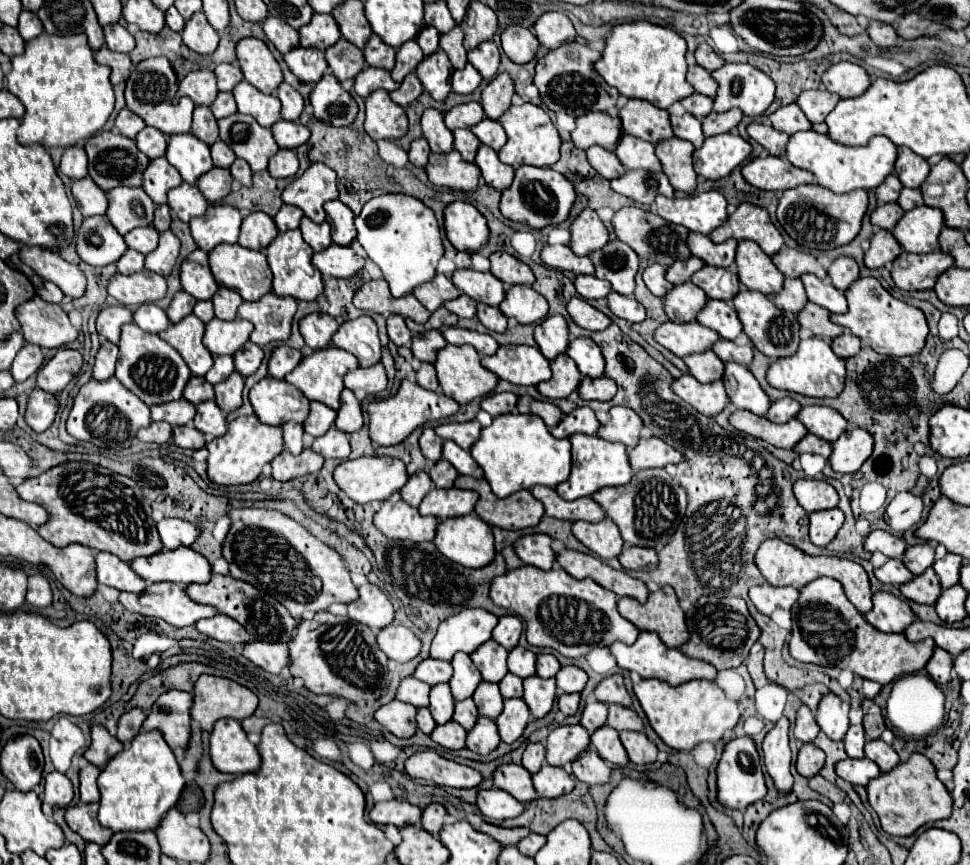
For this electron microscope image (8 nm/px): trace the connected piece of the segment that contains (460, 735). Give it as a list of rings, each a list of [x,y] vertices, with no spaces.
[[[449,721],[447,725],[437,725],[435,731],[431,733],[431,739],[445,747],[445,749],[451,749],[451,751],[459,751],[465,747],[465,737],[467,737],[467,731],[463,727],[459,727],[459,723],[455,721]]]

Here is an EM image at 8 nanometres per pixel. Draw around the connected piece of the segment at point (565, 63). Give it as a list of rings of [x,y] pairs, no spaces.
[[[565,43],[559,49],[549,51],[543,59],[537,61],[535,67],[535,85],[541,93],[541,101],[555,113],[565,111],[567,115],[581,117],[589,111],[611,111],[615,107],[615,99],[609,91],[609,85],[603,81],[599,73],[595,73],[595,61],[601,57],[599,51],[589,49],[583,43]]]

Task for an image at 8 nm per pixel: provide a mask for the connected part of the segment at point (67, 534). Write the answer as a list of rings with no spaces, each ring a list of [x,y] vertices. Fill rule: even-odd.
[[[63,463],[35,479],[25,479],[15,489],[25,501],[47,509],[51,519],[39,529],[39,535],[55,547],[79,543],[113,553],[125,563],[163,551],[163,543],[159,543],[159,533],[151,517],[151,505],[141,499],[141,489],[129,477],[93,463]]]

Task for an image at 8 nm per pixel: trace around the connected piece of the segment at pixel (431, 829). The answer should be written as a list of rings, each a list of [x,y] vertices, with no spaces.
[[[431,803],[423,809],[423,819],[421,819],[421,827],[427,831],[427,833],[433,833],[437,835],[441,831],[441,827],[445,825],[445,817],[447,817],[447,811],[443,805],[439,803]]]

